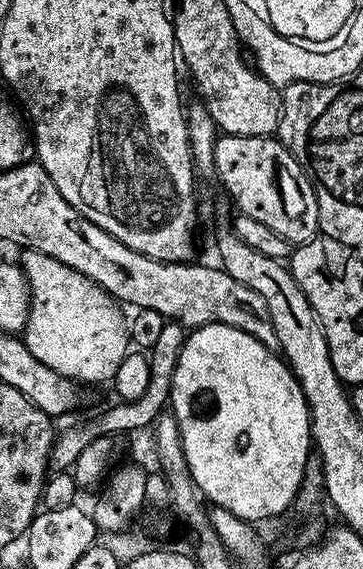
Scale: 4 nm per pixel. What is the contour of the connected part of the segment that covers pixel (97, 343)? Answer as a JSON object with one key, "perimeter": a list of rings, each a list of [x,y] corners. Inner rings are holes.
{"perimeter":[[[32,250],[24,253],[23,267],[29,283],[29,317],[25,323],[23,339],[26,346],[43,362],[59,374],[76,380],[85,386],[112,381],[119,362],[131,350],[127,316],[124,316],[122,305],[109,296],[91,278],[76,272],[71,266],[59,262],[42,252]]]}

